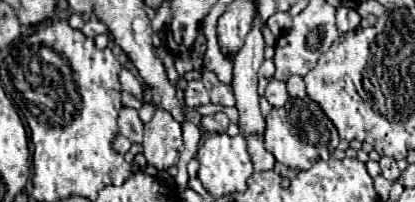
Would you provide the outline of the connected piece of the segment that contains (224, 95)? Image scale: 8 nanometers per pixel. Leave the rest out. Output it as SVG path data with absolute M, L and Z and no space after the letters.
M203 70L203 84L211 96L211 104L219 104L219 106L235 106L235 98L233 98L233 90L225 84L221 84L217 80L217 76L209 70Z

